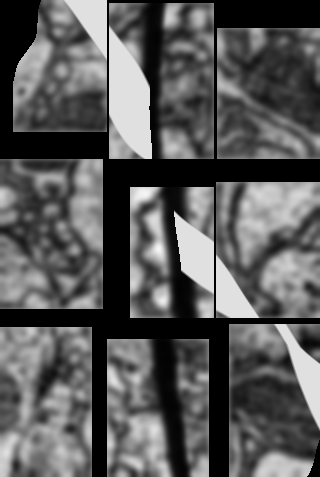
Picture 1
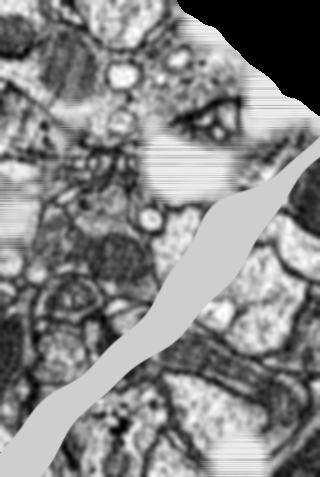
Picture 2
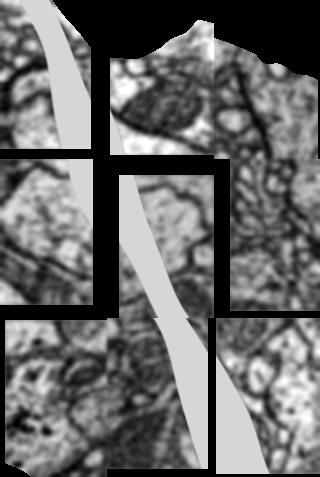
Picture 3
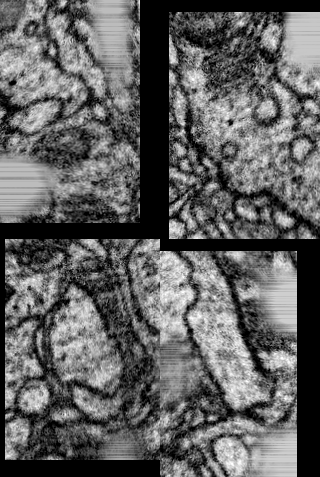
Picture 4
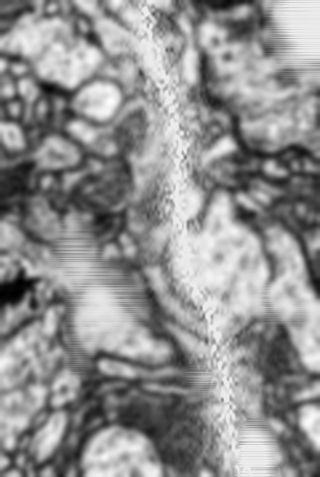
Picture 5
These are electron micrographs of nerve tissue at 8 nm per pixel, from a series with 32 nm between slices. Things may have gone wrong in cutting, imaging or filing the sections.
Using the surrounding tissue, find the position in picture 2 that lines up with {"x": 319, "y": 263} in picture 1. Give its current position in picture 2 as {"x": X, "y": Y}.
{"x": 145, "y": 441}

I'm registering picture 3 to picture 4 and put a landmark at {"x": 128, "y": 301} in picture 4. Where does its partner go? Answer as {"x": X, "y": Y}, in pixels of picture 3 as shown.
{"x": 26, "y": 254}

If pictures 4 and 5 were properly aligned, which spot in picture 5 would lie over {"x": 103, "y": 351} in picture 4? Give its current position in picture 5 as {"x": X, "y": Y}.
{"x": 129, "y": 334}

